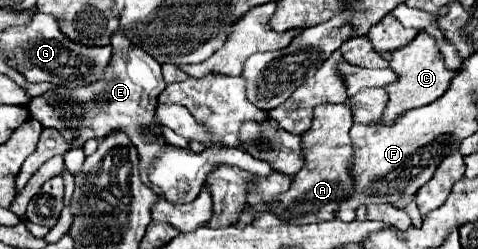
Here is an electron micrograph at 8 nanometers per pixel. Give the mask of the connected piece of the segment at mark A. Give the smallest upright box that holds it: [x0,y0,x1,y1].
[273,102,355,224]

